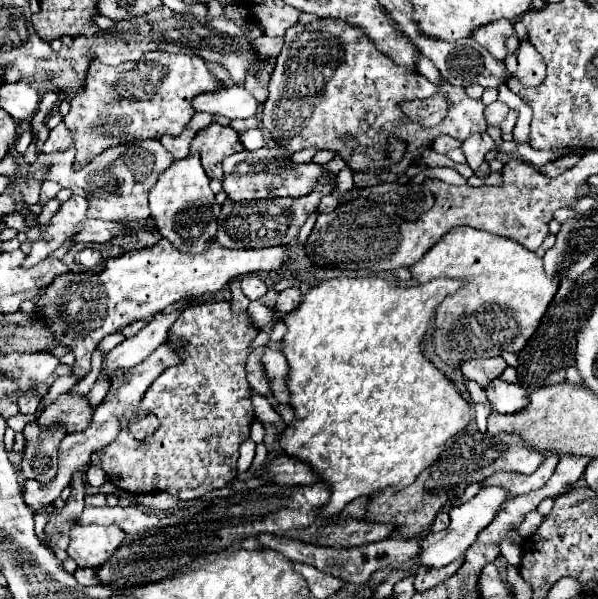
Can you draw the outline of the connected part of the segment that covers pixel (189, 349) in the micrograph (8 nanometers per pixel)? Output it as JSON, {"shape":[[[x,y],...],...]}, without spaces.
{"shape":[[[227,300],[191,305],[177,318],[169,330],[167,340],[177,346],[183,362],[179,366],[167,368],[149,386],[139,406],[139,416],[155,414],[159,420],[159,428],[147,440],[135,440],[131,432],[121,432],[109,446],[99,452],[93,452],[91,456],[91,464],[103,468],[107,478],[119,490],[125,490],[129,494],[169,492],[179,500],[193,500],[217,488],[225,488],[237,478],[235,462],[239,458],[239,446],[243,440],[249,438],[251,422],[255,420],[255,412],[251,406],[251,384],[247,382],[245,364],[251,354],[253,340],[259,334],[259,328],[253,326],[249,318],[249,312],[235,314],[231,310],[231,302]]]}

